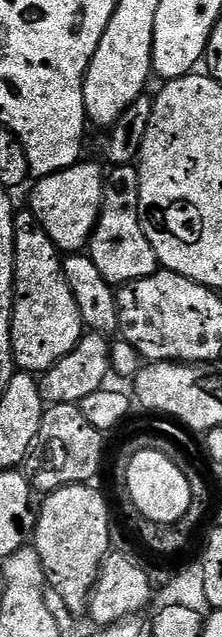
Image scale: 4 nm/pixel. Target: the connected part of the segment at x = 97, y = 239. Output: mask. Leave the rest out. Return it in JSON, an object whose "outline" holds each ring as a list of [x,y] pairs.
{"outline":[[[116,165],[111,170],[104,180],[100,216],[86,251],[92,256],[94,265],[98,265],[98,273],[102,273],[108,283],[123,285],[156,274],[158,264],[140,224],[140,172],[132,165]]]}

